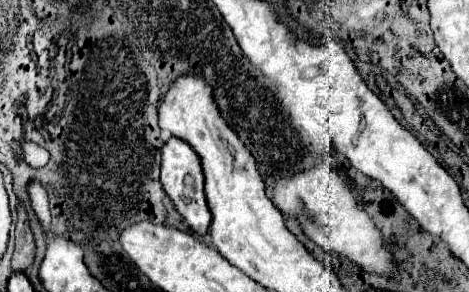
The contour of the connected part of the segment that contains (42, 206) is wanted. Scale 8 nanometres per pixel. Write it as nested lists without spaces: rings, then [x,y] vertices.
[[[32,181],[32,183],[28,185],[28,191],[30,191],[32,207],[34,207],[34,211],[38,213],[40,221],[42,221],[42,225],[44,225],[44,231],[46,231],[46,229],[48,229],[48,225],[50,225],[50,211],[48,211],[48,195],[46,195],[44,187],[42,187],[40,183],[36,183],[36,181]]]

